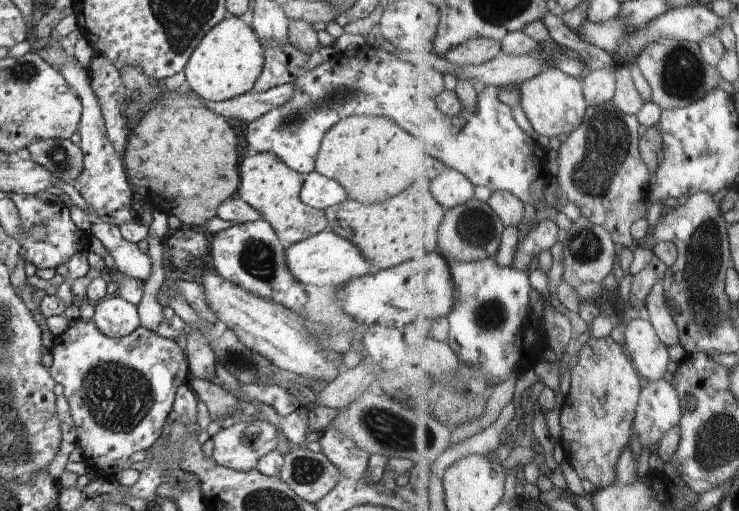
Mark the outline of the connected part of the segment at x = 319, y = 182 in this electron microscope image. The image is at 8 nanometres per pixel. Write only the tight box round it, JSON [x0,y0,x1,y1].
[300,170,346,211]

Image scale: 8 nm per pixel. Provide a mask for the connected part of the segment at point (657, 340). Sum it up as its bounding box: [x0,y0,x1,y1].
[626,313,670,382]

